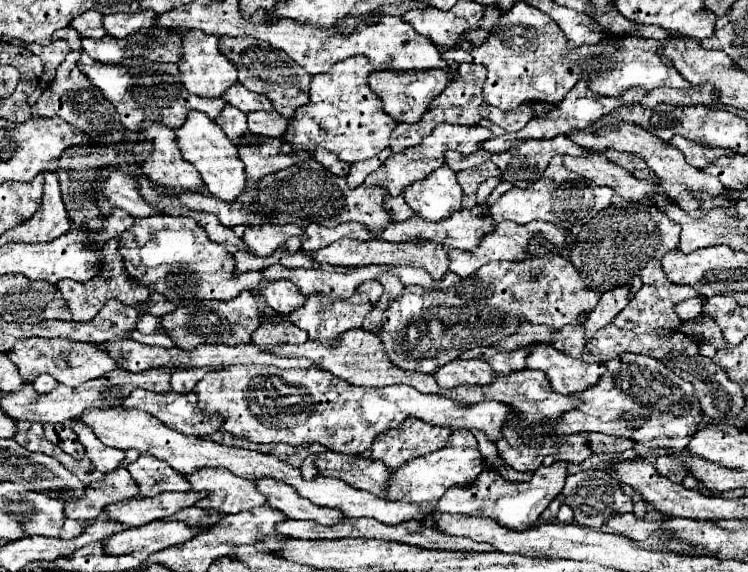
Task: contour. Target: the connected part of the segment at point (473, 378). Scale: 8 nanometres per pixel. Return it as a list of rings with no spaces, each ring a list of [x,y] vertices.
[[[454,359],[434,373],[434,379],[444,389],[454,389],[458,385],[490,385],[498,373],[482,359]]]

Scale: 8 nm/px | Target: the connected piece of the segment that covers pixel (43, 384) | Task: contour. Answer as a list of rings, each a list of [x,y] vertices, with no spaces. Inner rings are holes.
[[[42,375],[42,377],[38,377],[38,379],[34,381],[36,393],[50,393],[54,387],[56,387],[56,381],[54,381],[54,377],[50,377],[50,375]]]

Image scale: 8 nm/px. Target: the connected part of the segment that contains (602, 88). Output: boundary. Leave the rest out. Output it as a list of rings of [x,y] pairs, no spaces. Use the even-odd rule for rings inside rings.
[[[518,1],[492,25],[492,31],[482,45],[472,45],[470,51],[464,51],[462,47],[442,49],[442,59],[454,61],[458,65],[484,65],[488,71],[484,83],[486,87],[482,89],[484,101],[502,111],[512,111],[524,101],[548,101],[556,105],[582,77],[588,77],[590,89],[604,97],[620,97],[630,87],[642,87],[646,91],[656,87],[692,87],[692,83],[674,69],[672,61],[658,53],[662,47],[660,41],[634,41],[630,35],[616,41],[620,43],[618,49],[614,49],[614,41],[606,39],[598,45],[566,49],[566,37],[562,37],[562,29],[558,29],[558,25],[554,25],[554,21],[550,21],[550,17],[538,9]]]

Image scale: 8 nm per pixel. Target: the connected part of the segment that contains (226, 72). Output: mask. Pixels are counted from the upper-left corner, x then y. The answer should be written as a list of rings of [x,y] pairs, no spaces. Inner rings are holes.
[[[198,29],[182,31],[182,35],[184,35],[182,57],[178,61],[182,83],[194,95],[220,97],[230,85],[234,85],[238,81],[238,71],[234,69],[234,65],[230,65],[230,61],[226,61],[226,57],[222,57],[222,53],[218,49],[218,37],[216,35],[206,35]]]

